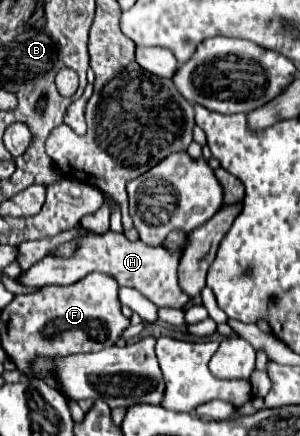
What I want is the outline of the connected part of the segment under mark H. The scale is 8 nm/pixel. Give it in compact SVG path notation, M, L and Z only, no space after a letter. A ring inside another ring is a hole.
M89 231L89 235L85 235L83 241L79 241L79 247L73 255L69 257L45 257L41 259L39 263L35 263L23 277L19 277L19 281L23 285L29 285L29 287L43 287L43 285L71 285L75 281L79 281L81 277L85 277L87 273L91 271L101 271L101 273L109 273L113 275L121 287L131 287L131 289L137 289L141 295L145 295L149 301L153 301L157 307L185 307L191 297L179 287L177 283L177 267L179 267L179 259L181 259L181 253L171 253L165 245L159 245L159 247L149 247L145 245L143 241L129 241L123 233L113 233L113 231L107 231L107 233L93 233Z

